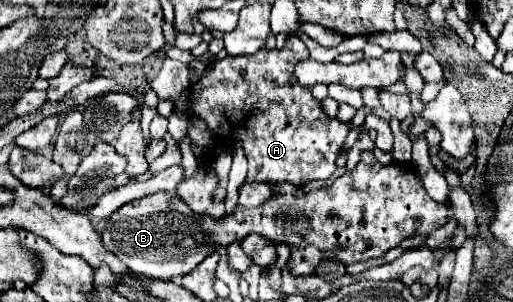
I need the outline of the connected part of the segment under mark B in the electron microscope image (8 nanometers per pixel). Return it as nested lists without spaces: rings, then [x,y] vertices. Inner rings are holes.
[[[364,150],[360,156],[358,166],[352,172],[342,174],[332,186],[312,190],[308,194],[280,194],[276,190],[276,196],[260,206],[260,208],[250,208],[250,210],[236,210],[232,216],[224,216],[222,220],[214,220],[210,216],[198,216],[194,214],[178,196],[170,192],[156,192],[150,196],[144,196],[140,200],[132,200],[124,206],[120,206],[108,220],[108,224],[102,230],[102,244],[106,250],[110,250],[114,256],[118,256],[134,274],[146,276],[146,278],[160,278],[160,280],[172,280],[172,278],[182,278],[200,260],[210,256],[218,246],[228,246],[234,240],[242,240],[244,236],[252,232],[264,234],[272,242],[288,242],[290,246],[290,268],[294,276],[304,276],[304,274],[314,274],[314,268],[326,260],[328,256],[338,256],[340,262],[344,264],[354,264],[360,260],[368,260],[374,256],[386,254],[390,248],[400,246],[404,238],[414,236],[416,232],[432,232],[434,228],[442,228],[448,222],[448,210],[444,204],[434,202],[420,178],[414,174],[412,166],[402,166],[402,164],[390,164],[382,166],[376,156],[370,150]]]

